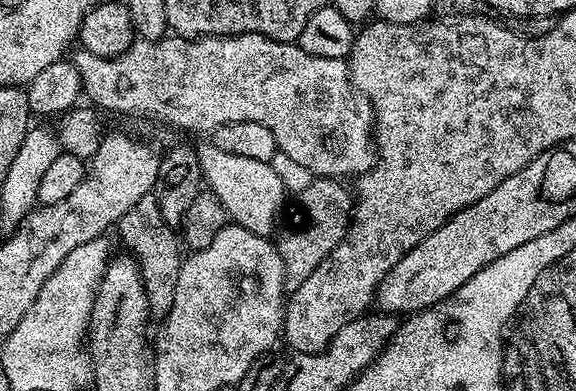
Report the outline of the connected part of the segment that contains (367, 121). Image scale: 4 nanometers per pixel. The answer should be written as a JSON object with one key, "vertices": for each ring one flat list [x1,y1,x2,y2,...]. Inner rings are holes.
{"vertices":[[171,34,164,39,135,38,134,44,124,53,111,59,96,57,96,53,78,49,73,52,72,62,80,73,85,98,95,108,106,111,120,111,124,115,143,111,146,115,155,115,158,119,167,119,174,127,182,131,206,131,212,133,220,125,228,125,236,121,256,121,268,129,272,129,272,137,276,137,278,150,302,165,314,177,357,177,371,171,376,162,376,124,374,106,364,96,359,95,350,79,350,68,346,59,329,59,328,57,312,57,312,53,304,53,297,42,281,43,275,39,265,39,262,35,208,35,205,39,184,39,180,35]]}

